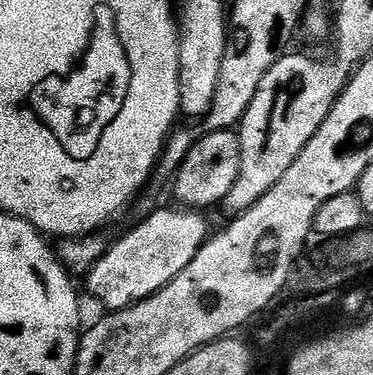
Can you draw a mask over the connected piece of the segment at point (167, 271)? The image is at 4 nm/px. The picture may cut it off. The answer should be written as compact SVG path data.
M160 207L148 213L136 229L131 229L119 242L112 244L104 257L86 274L87 289L99 297L104 310L128 309L147 297L152 297L165 287L197 255L200 247L209 239L207 221L202 212L190 207Z

